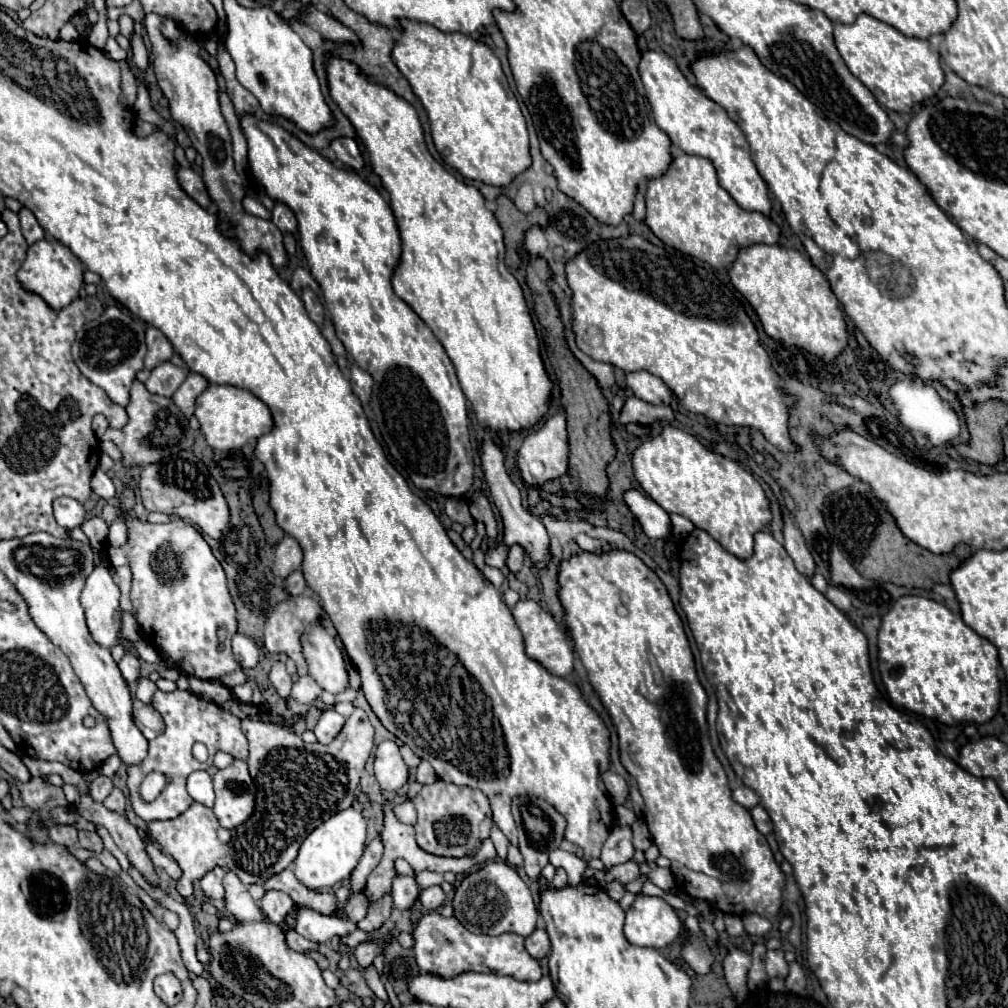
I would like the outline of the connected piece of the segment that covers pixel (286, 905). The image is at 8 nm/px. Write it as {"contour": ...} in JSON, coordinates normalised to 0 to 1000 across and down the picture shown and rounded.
{"contour":[[[263,884],[263,888],[259,890],[259,896],[257,896],[261,906],[275,918],[281,916],[281,912],[291,902],[291,898],[293,896],[289,894],[289,890],[281,884]]]}

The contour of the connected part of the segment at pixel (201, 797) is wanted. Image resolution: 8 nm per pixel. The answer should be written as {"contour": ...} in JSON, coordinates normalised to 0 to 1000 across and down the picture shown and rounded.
{"contour":[[[205,765],[189,767],[186,773],[186,785],[195,797],[201,797],[203,801],[213,799],[213,785],[209,777],[209,769]]]}

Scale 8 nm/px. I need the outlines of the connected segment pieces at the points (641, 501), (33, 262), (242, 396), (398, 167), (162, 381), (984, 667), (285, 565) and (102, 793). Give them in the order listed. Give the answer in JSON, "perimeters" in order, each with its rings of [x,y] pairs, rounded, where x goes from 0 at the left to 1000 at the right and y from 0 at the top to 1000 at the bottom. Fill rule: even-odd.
{"perimeters":[[[[624,485],[618,489],[618,495],[626,509],[632,513],[636,525],[646,535],[660,535],[666,527],[666,517],[662,507],[658,507],[646,493],[634,485]]],[[[41,237],[29,244],[27,255],[21,264],[19,279],[25,287],[41,293],[53,307],[63,307],[78,295],[78,287],[82,285],[82,261],[61,239]]],[[[207,380],[205,386],[193,398],[193,414],[197,416],[199,430],[203,432],[205,439],[211,445],[219,445],[219,447],[237,445],[245,438],[255,436],[257,432],[265,430],[271,424],[267,404],[259,396],[255,396],[251,390],[247,390],[245,386],[231,384],[231,382]]],[[[322,53],[322,61],[324,61],[324,82],[326,82],[326,92],[328,92],[328,98],[334,102],[334,106],[340,110],[340,114],[348,120],[348,124],[352,126],[352,132],[356,136],[356,140],[360,142],[360,148],[362,152],[366,154],[366,162],[368,162],[368,168],[370,172],[378,178],[378,184],[380,188],[384,189],[386,193],[386,201],[388,201],[388,207],[390,207],[390,213],[392,213],[392,219],[394,219],[394,225],[396,225],[396,233],[398,233],[398,257],[392,265],[392,271],[390,271],[390,287],[392,291],[428,324],[428,328],[432,330],[432,334],[438,338],[438,342],[441,344],[447,360],[451,362],[451,368],[453,368],[453,374],[455,374],[455,380],[457,380],[457,386],[463,394],[463,398],[467,400],[473,416],[477,422],[481,422],[483,426],[503,426],[503,428],[509,428],[509,430],[515,430],[519,424],[527,424],[531,422],[541,410],[543,410],[543,396],[547,392],[547,378],[541,370],[541,364],[539,364],[539,358],[537,358],[537,350],[535,350],[535,336],[533,336],[533,330],[531,330],[531,324],[529,324],[529,316],[525,313],[525,305],[521,301],[521,295],[519,295],[519,289],[513,281],[513,277],[505,271],[505,267],[501,265],[499,261],[499,249],[501,249],[501,243],[499,243],[499,229],[491,217],[491,213],[481,205],[481,197],[479,193],[469,186],[469,184],[463,184],[459,180],[455,180],[451,174],[447,174],[438,162],[434,162],[428,152],[424,150],[422,146],[422,138],[420,138],[420,128],[418,128],[418,122],[414,118],[414,110],[410,108],[410,104],[406,104],[400,96],[394,96],[388,88],[384,88],[382,84],[378,82],[372,82],[370,78],[362,76],[362,72],[358,72],[358,68],[354,68],[354,63],[350,61],[344,61],[344,59],[338,59],[334,57],[332,53]]],[[[166,358],[150,368],[150,374],[144,378],[144,384],[154,392],[170,394],[176,388],[176,384],[180,382],[180,378],[184,378],[186,370],[188,370],[186,366],[180,366]]],[[[916,590],[892,592],[874,614],[870,642],[874,676],[890,701],[938,719],[977,717],[989,707],[989,642],[959,622],[936,598]]],[[[283,531],[275,543],[273,543],[273,561],[271,561],[271,568],[279,574],[283,574],[289,566],[295,566],[299,564],[299,557],[301,557],[301,549],[299,549],[299,543],[297,539]]],[[[98,769],[98,771],[88,779],[90,791],[92,791],[94,795],[102,795],[102,793],[110,787],[110,783],[112,783],[112,775],[110,775],[108,771],[104,771],[104,769]]]]}

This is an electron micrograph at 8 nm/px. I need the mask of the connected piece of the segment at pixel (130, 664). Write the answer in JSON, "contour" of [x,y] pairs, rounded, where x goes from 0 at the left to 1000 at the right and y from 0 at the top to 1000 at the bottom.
{"contour":[[[128,644],[124,646],[124,652],[120,654],[118,664],[120,664],[120,670],[126,678],[136,678],[136,674],[138,674],[138,654]]]}

